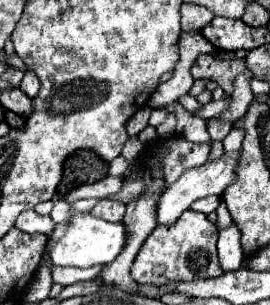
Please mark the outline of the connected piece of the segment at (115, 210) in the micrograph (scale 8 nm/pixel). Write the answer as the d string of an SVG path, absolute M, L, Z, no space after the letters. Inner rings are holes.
M99 200L91 210L91 214L109 222L121 222L125 216L125 204L113 200Z

